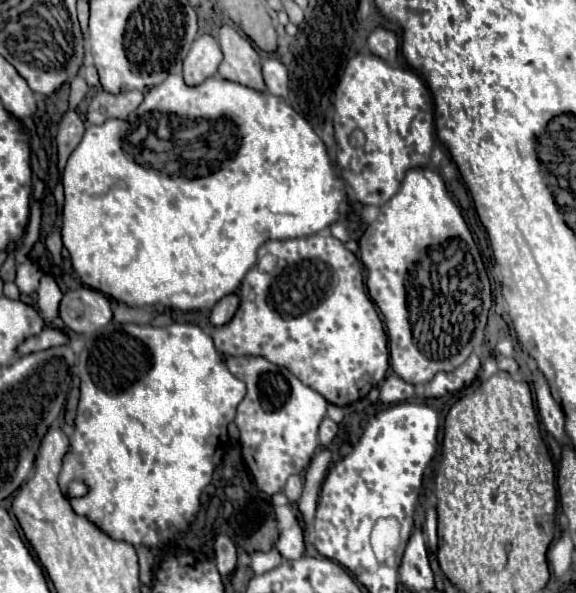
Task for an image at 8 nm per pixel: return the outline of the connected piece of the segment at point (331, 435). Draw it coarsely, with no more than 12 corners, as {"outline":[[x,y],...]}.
{"outline":[[329,416],[319,426],[321,446],[331,446],[339,426]]}

